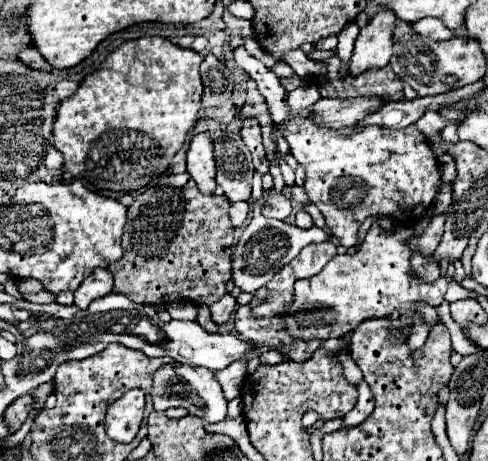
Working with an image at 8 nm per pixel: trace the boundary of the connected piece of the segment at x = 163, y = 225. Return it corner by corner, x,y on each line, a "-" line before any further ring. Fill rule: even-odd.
161,175
161,179
149,189
135,195
133,205
127,211
127,223
123,233
123,257
111,263
107,269
115,279
113,293
127,295
141,305
169,305
189,301
193,305
211,305
225,295
225,285
231,279
231,251
235,245
233,225
229,221
229,201
225,195
203,195
195,181
183,175

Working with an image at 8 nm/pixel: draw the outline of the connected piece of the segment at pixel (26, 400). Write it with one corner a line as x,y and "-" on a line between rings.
27,393
27,395
21,395
19,399
15,399
15,401
5,409
3,419
5,419
5,423
11,427
11,431
17,431
17,429
23,425
23,421
25,421
27,415
29,415
31,405
33,405
33,397

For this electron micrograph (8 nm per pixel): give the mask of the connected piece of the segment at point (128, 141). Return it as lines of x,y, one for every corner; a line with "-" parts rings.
139,37
133,41
125,41
121,43
103,63
97,71
93,71
91,75
87,75
77,93
67,97
65,101
61,101
59,109
57,109
57,119
53,125
53,147
57,151
63,153
65,157
65,171
73,175
73,179
79,179
85,183
85,187
89,187
95,193
105,193
105,191
113,191
113,193
125,193
125,191
135,191
135,189
143,189
145,185
149,185
157,175
165,173
165,169
171,165
173,155
183,147
187,133
191,131
191,127
197,121
197,111
201,107
201,93
203,93
203,85
199,79
199,65
201,65
201,55
193,49
183,49
175,43
171,43
169,39
163,37

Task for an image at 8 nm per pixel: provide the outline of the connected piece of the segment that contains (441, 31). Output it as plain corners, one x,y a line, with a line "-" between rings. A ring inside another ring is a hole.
421,19
421,21
413,23
413,29
415,29
419,35
431,37
431,39
435,39
435,41
451,39
451,37
455,35
455,31
451,31
449,27
445,27
443,21
439,21
439,19

